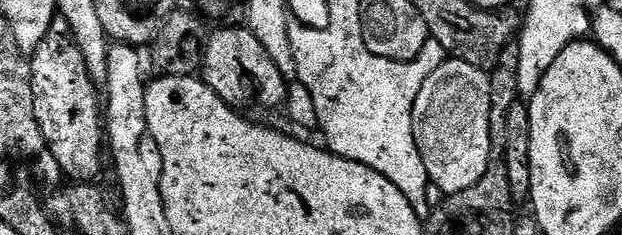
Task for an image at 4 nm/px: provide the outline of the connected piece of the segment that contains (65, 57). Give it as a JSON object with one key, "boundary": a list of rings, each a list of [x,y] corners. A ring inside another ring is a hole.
{"boundary":[[[52,30],[49,32],[48,36],[42,41],[36,52],[30,56],[30,63],[32,66],[32,89],[34,90],[34,114],[38,118],[38,126],[42,130],[42,134],[46,138],[48,143],[48,148],[52,152],[52,157],[58,162],[61,173],[65,177],[69,176],[69,181],[72,182],[92,182],[97,178],[96,175],[100,172],[100,159],[105,158],[106,152],[106,124],[102,119],[102,96],[98,93],[98,85],[92,81],[90,76],[90,70],[86,68],[86,58],[82,56],[82,50],[76,45],[76,39],[72,37],[67,31]]]}

